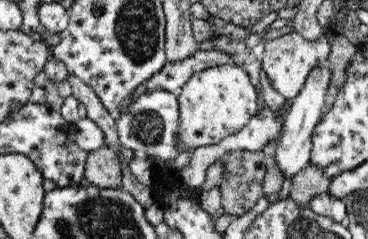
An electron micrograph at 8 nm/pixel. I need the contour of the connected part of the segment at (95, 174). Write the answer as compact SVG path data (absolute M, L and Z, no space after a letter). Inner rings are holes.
M105 146L87 152L83 175L85 180L98 189L121 186L119 156Z

